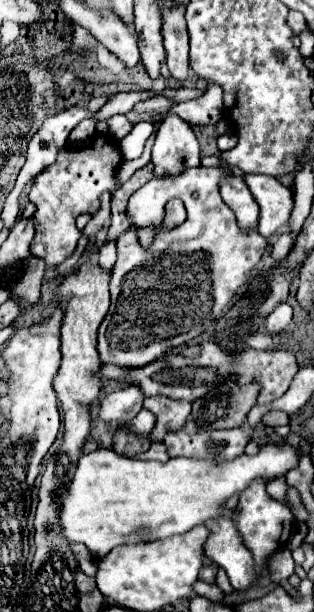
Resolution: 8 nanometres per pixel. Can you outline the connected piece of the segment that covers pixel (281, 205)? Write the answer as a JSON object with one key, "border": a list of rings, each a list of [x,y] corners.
{"border":[[[246,174],[246,184],[260,206],[258,232],[264,238],[274,238],[288,226],[294,208],[292,192],[266,174]]]}

